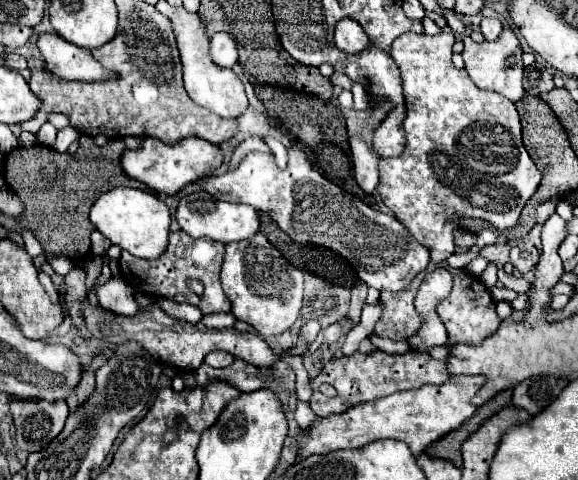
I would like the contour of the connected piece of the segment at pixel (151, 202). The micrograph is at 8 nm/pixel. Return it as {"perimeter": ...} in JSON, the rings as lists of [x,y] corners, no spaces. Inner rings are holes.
{"perimeter":[[[113,188],[97,198],[89,212],[91,224],[111,240],[111,244],[127,250],[137,258],[153,260],[165,252],[167,234],[169,234],[169,208],[153,192],[139,188]]]}

